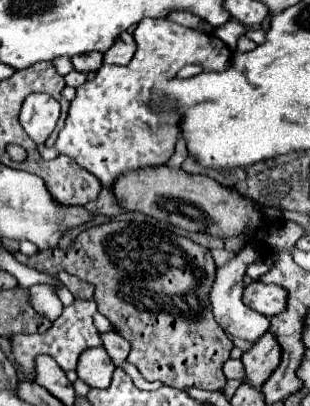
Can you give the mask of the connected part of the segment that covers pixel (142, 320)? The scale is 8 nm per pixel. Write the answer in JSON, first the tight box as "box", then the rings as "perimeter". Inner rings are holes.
{"box":[16,221,234,389],"perimeter":[[[110,221],[82,231],[68,249],[46,249],[38,251],[32,257],[18,251],[16,259],[50,277],[66,271],[94,285],[94,301],[98,303],[98,311],[110,321],[114,333],[130,341],[132,349],[128,355],[128,363],[132,363],[146,381],[162,381],[164,385],[176,389],[224,389],[226,377],[222,373],[222,365],[230,359],[230,351],[234,345],[222,331],[222,327],[218,327],[210,311],[208,293],[216,271],[210,249],[190,241],[188,237],[172,235],[170,231],[164,231],[156,225],[144,225],[136,221]]]}

